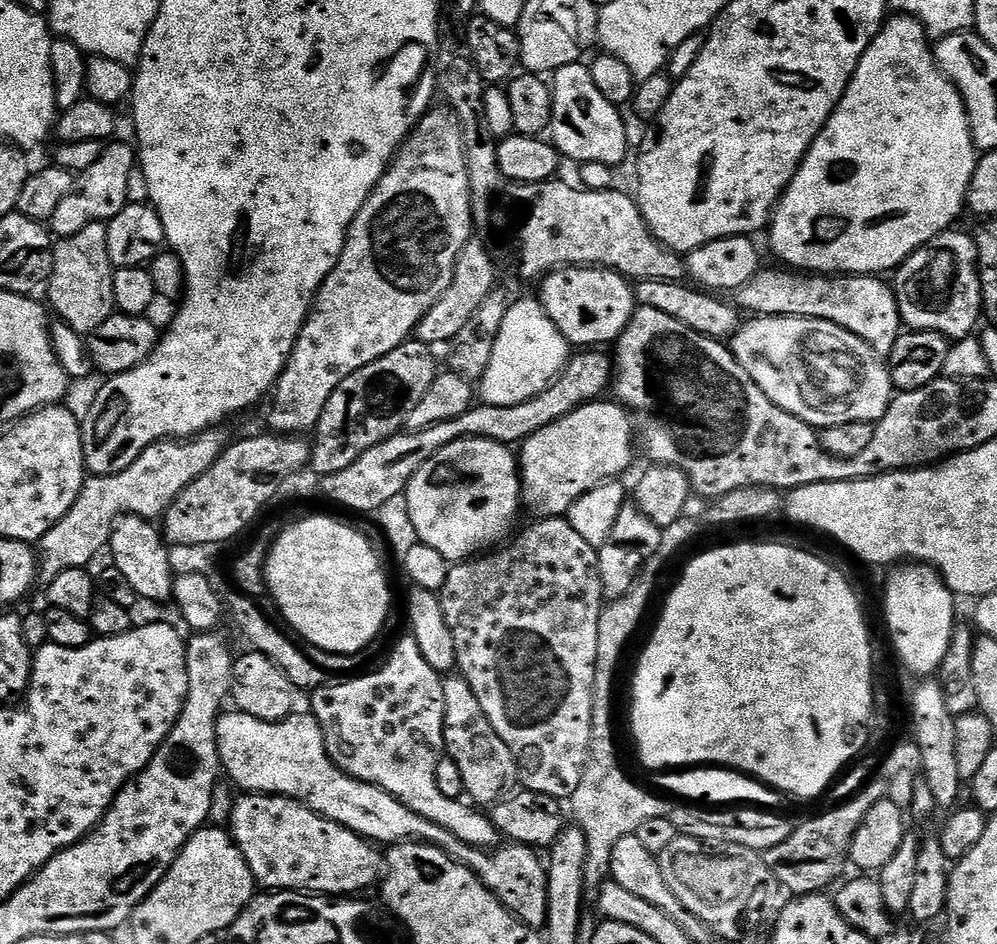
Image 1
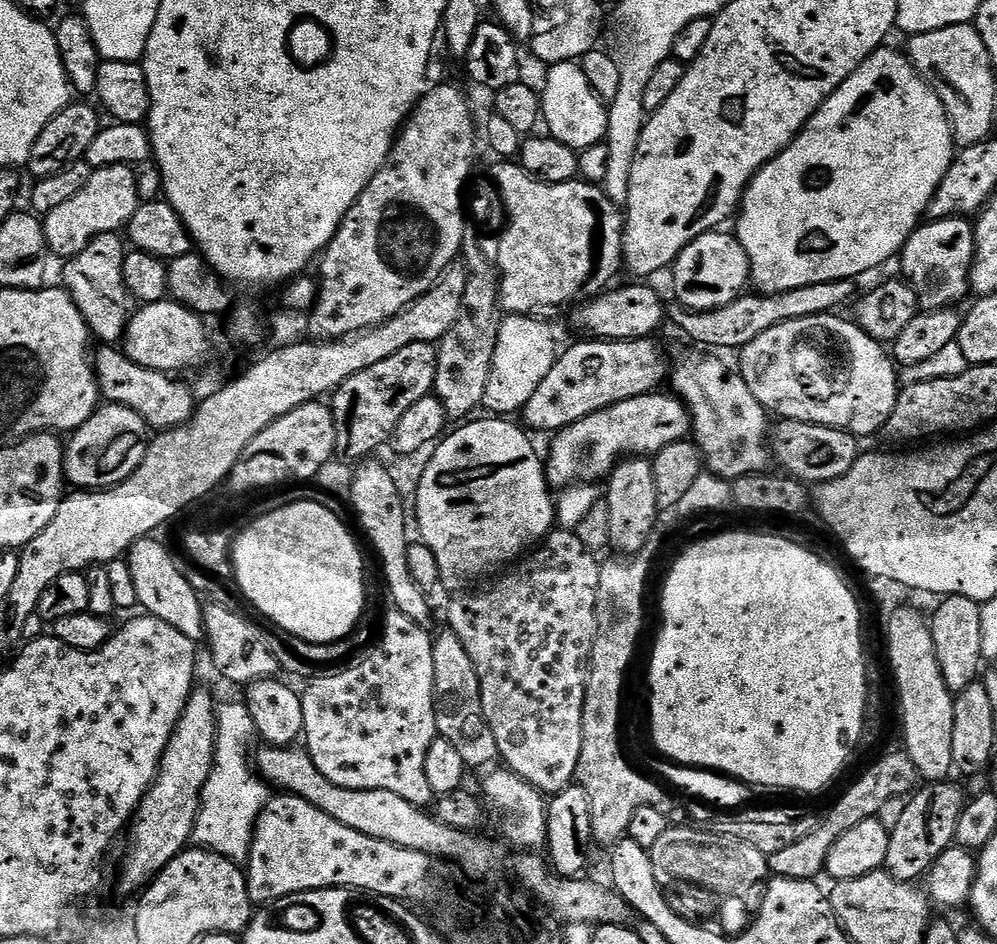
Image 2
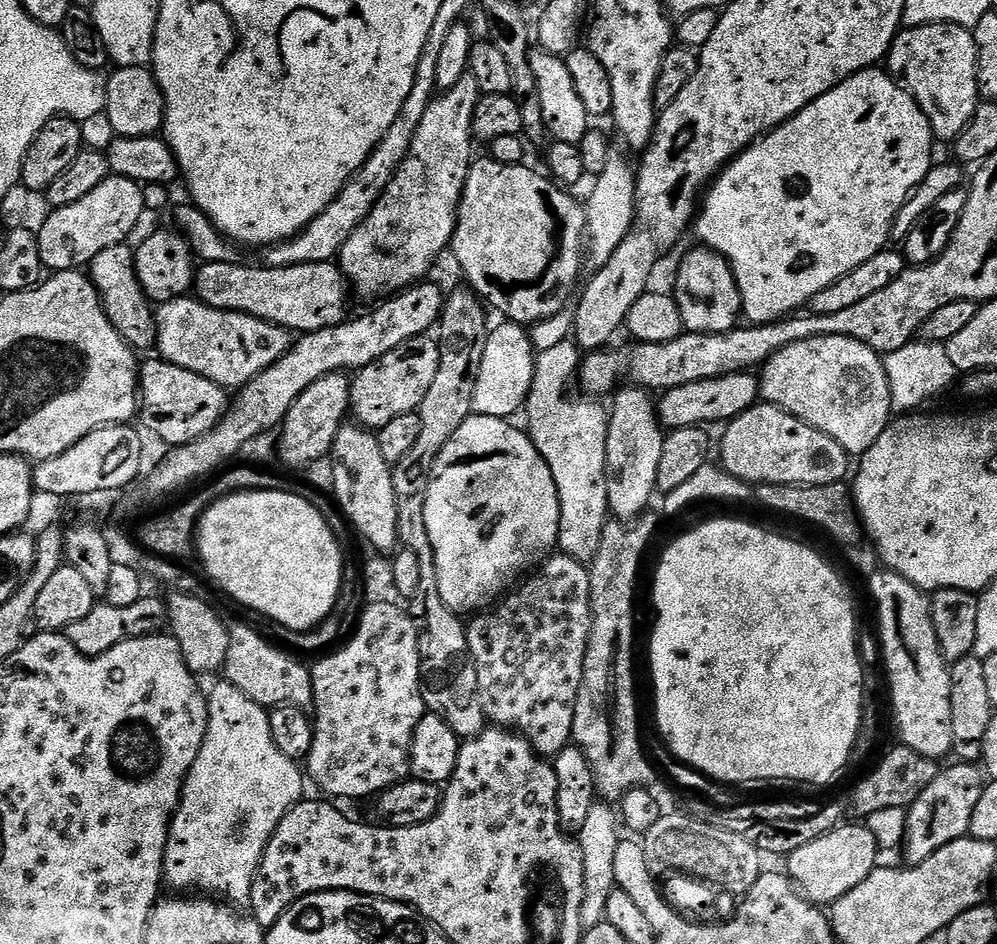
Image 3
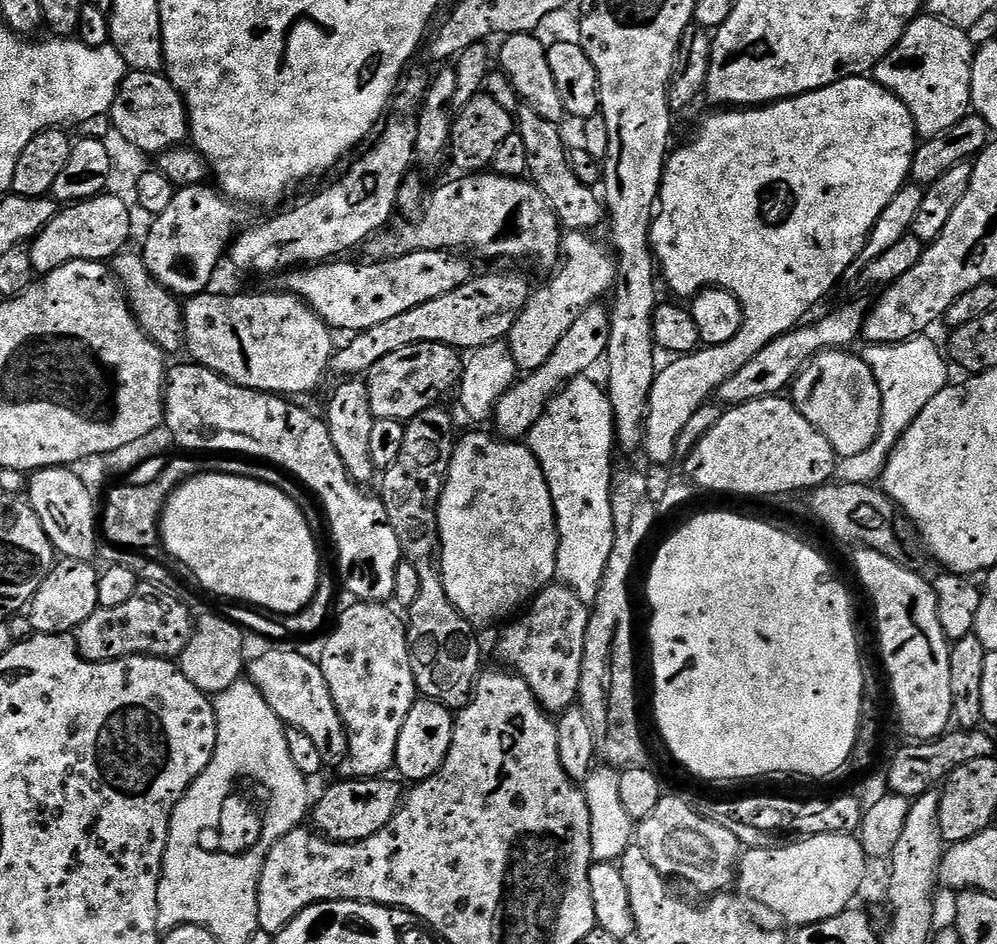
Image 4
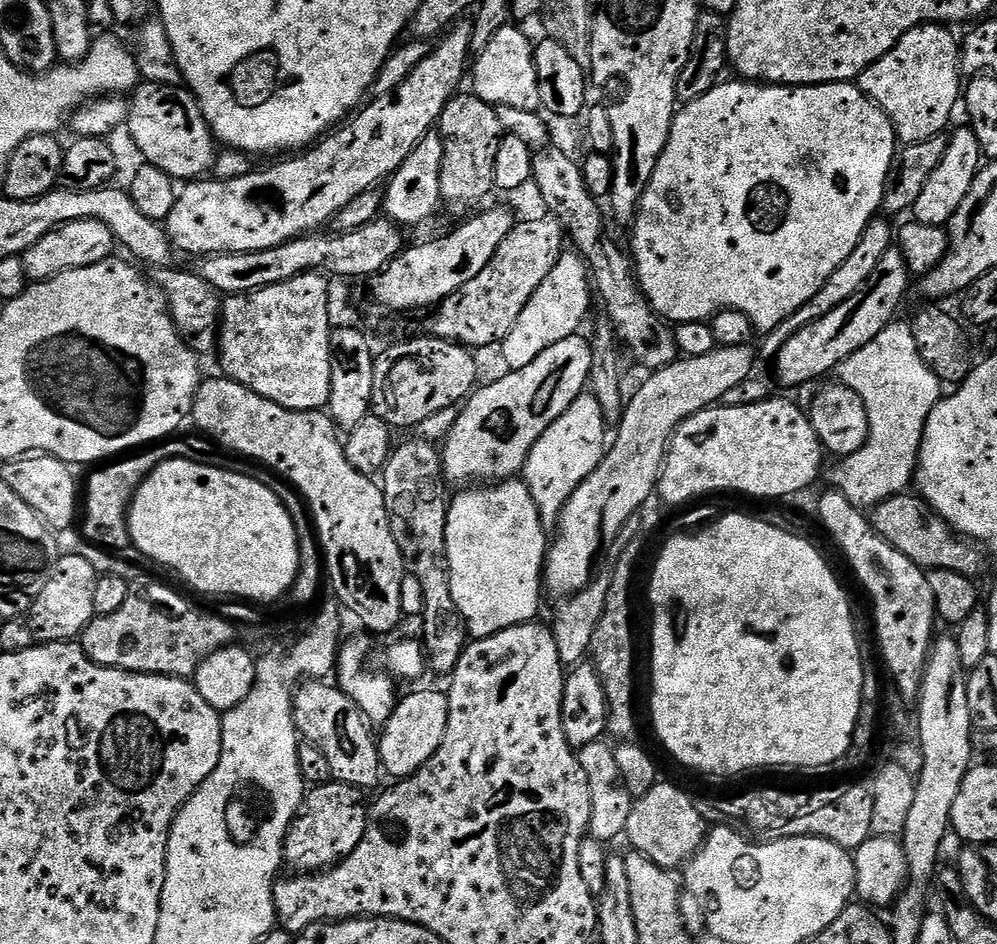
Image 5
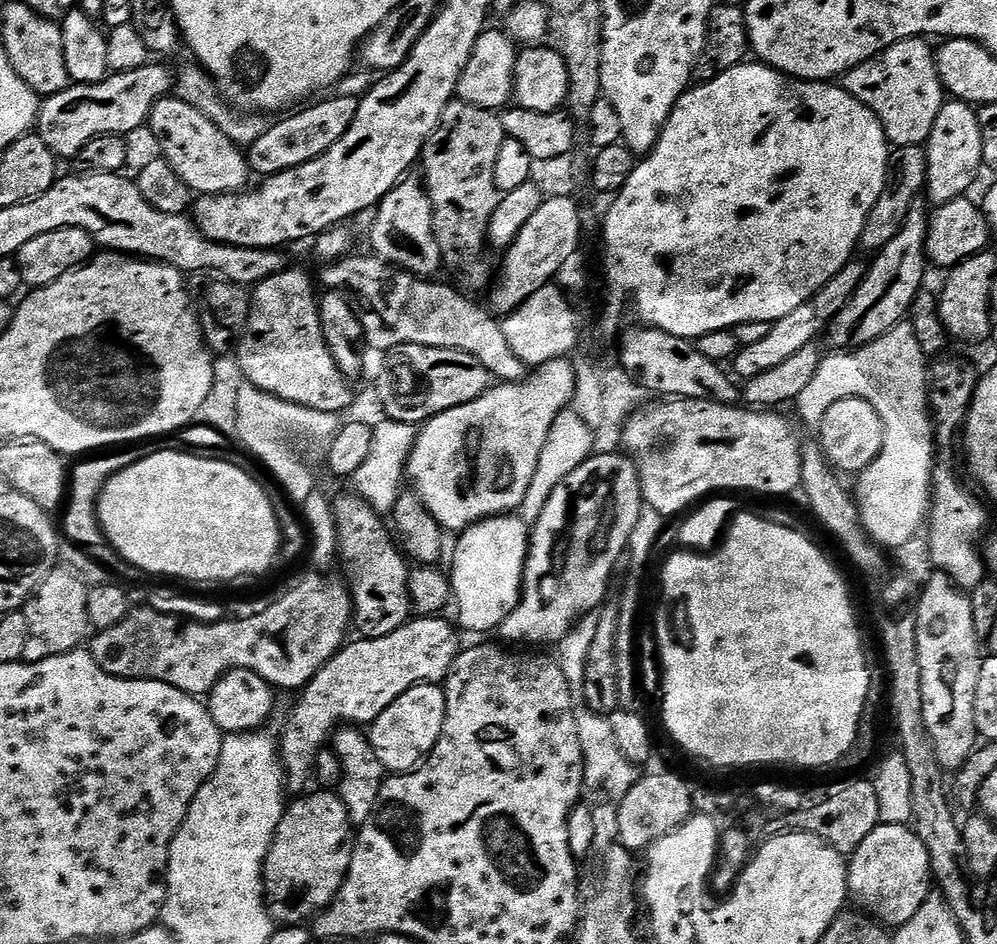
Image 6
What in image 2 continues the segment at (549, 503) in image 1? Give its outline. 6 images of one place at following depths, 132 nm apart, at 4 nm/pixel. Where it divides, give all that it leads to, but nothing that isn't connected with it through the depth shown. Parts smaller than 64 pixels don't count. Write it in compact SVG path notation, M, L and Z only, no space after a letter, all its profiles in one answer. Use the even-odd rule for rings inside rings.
M657 390L638 398L626 398L626 402L598 410L555 433L548 456L546 452L549 485L563 490L577 482L600 482L612 475L624 457L651 458L670 446L670 442L689 439L692 415L679 396L665 392ZM579 460L580 464L576 464ZM572 464L576 465L572 468Z

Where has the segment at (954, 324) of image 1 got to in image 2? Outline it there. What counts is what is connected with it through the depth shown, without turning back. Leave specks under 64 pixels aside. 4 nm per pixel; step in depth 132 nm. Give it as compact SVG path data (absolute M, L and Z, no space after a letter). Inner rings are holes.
M971 219L928 220L904 243L898 264L904 267L903 279L911 284L917 305L923 311L934 312L959 305L959 300L969 295L975 257L976 230Z

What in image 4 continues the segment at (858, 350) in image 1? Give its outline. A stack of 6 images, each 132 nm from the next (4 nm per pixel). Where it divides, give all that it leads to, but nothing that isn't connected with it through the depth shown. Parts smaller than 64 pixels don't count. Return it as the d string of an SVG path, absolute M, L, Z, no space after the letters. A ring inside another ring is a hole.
M852 350L819 352L805 364L790 385L790 399L802 418L830 442L837 457L857 456L878 438L882 422L882 394L863 355Z

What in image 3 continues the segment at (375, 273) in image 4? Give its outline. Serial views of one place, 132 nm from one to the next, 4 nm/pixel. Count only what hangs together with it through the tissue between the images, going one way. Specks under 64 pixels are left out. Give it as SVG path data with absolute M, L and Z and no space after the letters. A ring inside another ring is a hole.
M310 262L309 264L295 264L294 266L282 266L281 268L265 268L263 266L255 268L252 264L244 263L201 263L194 272L195 299L211 308L226 310L227 312L241 312L247 316L277 324L278 327L286 328L292 334L303 334L329 328L335 324L342 324L349 315L350 285L348 279L344 277L344 273L340 271L339 263Z

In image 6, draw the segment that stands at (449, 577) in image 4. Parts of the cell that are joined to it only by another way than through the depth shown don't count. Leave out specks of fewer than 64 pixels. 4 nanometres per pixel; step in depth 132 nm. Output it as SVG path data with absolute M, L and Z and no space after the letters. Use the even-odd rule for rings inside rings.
M516 514L492 516L488 520L479 520L476 524L459 533L456 544L456 553L452 556L452 594L454 608L460 611L459 627L468 632L492 632L495 633L502 622L518 606L524 586L524 567L528 557L528 542L530 539L530 524L527 519Z

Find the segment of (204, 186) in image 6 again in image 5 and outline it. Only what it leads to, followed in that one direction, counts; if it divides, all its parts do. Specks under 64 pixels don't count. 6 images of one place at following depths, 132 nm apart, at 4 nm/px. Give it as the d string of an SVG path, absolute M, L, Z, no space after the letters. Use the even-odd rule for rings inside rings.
M137 83L130 96L126 132L132 135L143 159L177 182L207 177L218 151L212 128L202 114L199 102L187 87L174 84Z

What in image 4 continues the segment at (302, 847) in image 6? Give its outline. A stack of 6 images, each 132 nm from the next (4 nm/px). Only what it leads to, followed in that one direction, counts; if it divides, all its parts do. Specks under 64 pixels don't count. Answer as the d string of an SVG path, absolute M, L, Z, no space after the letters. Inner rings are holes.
M340 778L337 784L330 785L321 794L317 804L315 801L310 812L311 827L326 839L334 840L338 844L357 844L378 834L378 830L388 825L406 799L406 788L403 788L405 785L399 779L388 779L392 778Z

